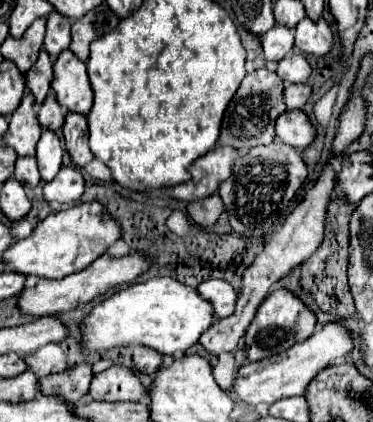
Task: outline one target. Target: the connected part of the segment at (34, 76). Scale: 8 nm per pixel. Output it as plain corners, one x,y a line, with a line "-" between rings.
40,50
38,62
26,74
26,86
34,94
34,100
36,100
38,106
44,102
48,88
50,88
50,82
52,82
52,62
50,62
48,52

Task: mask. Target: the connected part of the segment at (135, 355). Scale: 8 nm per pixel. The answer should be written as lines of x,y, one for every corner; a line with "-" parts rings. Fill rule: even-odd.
134,346
132,348
132,362
134,368
142,374
154,374
156,368
162,364
162,356
154,350
148,350
146,346

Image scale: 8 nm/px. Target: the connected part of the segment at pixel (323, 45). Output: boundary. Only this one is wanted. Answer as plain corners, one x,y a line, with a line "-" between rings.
310,18
300,20
296,26
296,48
304,54
326,56
334,46
334,34
328,22
322,18
320,22
310,22

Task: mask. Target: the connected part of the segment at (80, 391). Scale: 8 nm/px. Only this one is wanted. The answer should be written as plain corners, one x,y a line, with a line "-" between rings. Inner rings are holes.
78,364
70,370
50,374
38,380
38,390
44,396
58,396
66,404
74,406
86,392
92,382
92,368
90,364

